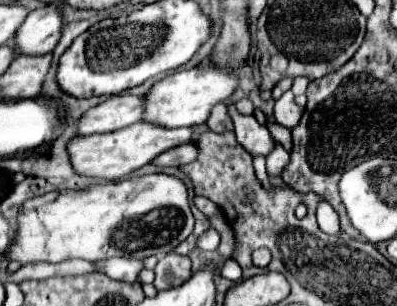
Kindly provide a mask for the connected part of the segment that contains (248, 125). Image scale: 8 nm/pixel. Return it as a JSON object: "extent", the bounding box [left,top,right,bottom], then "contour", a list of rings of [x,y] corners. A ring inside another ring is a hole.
{"extent":[227,104,275,156],"contour":[[[229,104],[227,110],[229,110],[229,116],[233,120],[235,136],[237,136],[239,144],[243,144],[243,148],[247,148],[247,152],[251,152],[251,154],[267,156],[273,150],[273,144],[275,144],[275,140],[269,134],[267,126],[261,126],[255,120],[255,116],[239,114],[235,104]]]}

